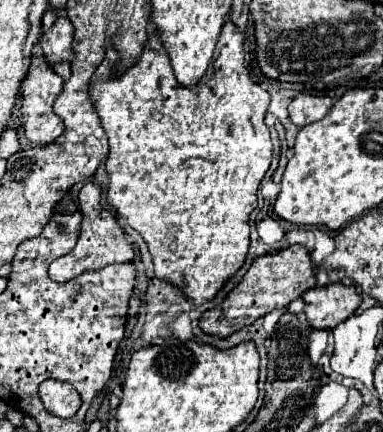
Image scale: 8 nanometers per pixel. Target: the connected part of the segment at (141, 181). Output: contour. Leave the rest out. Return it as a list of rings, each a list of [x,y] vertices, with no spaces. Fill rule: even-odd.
[[[226,19],[220,31],[214,61],[211,61],[196,91],[174,81],[170,57],[158,31],[148,35],[142,51],[142,63],[134,63],[120,73],[116,67],[118,61],[120,53],[108,37],[104,61],[92,75],[88,89],[110,143],[106,159],[106,173],[110,179],[106,199],[148,243],[156,277],[172,281],[188,299],[200,305],[216,295],[224,281],[240,269],[248,253],[248,215],[256,209],[258,185],[272,163],[272,141],[264,123],[270,95],[250,79],[244,33],[230,19]]]

